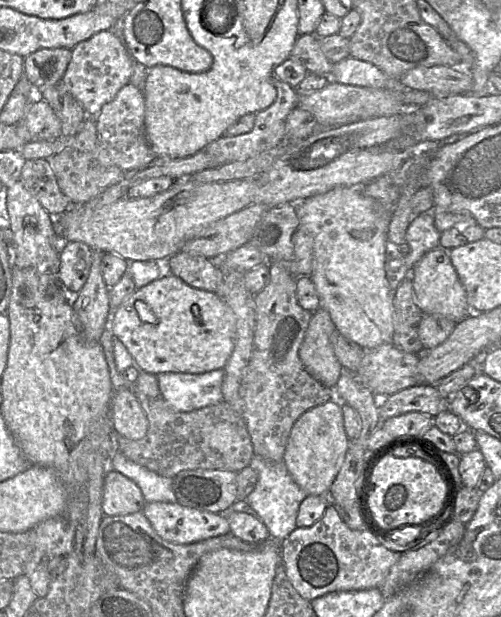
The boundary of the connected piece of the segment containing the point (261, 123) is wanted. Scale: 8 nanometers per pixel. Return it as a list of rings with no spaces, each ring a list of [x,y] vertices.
[[[275,76],[273,78],[273,85],[276,88],[276,99],[269,107],[256,113],[255,123],[250,132],[237,136],[222,136],[203,149],[219,160],[220,165],[245,161],[255,157],[277,146],[285,138],[287,116],[298,106],[299,92]]]

